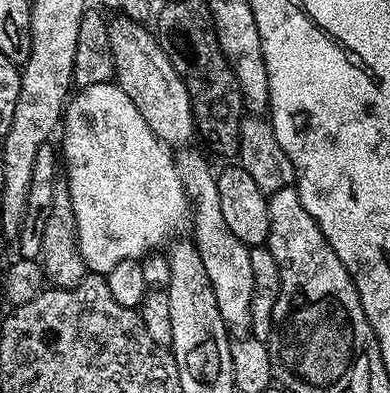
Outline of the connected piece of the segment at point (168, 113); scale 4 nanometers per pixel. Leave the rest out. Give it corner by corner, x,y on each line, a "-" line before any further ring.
123,16
113,18
116,19
108,22
108,39
114,56
116,85
134,100
134,108
142,112
150,132
154,132
159,142
168,148
186,145
196,134
196,121
192,118
190,95
184,79
174,72
174,64
170,64
166,52
162,52
156,43
155,33
145,23

